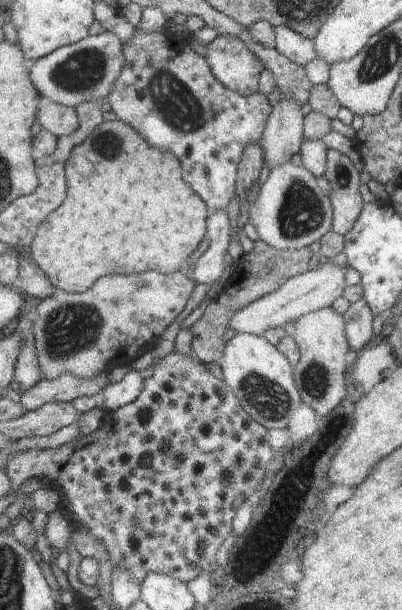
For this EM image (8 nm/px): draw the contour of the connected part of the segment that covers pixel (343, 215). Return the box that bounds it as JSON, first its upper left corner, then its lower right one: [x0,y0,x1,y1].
[325,149,362,237]

